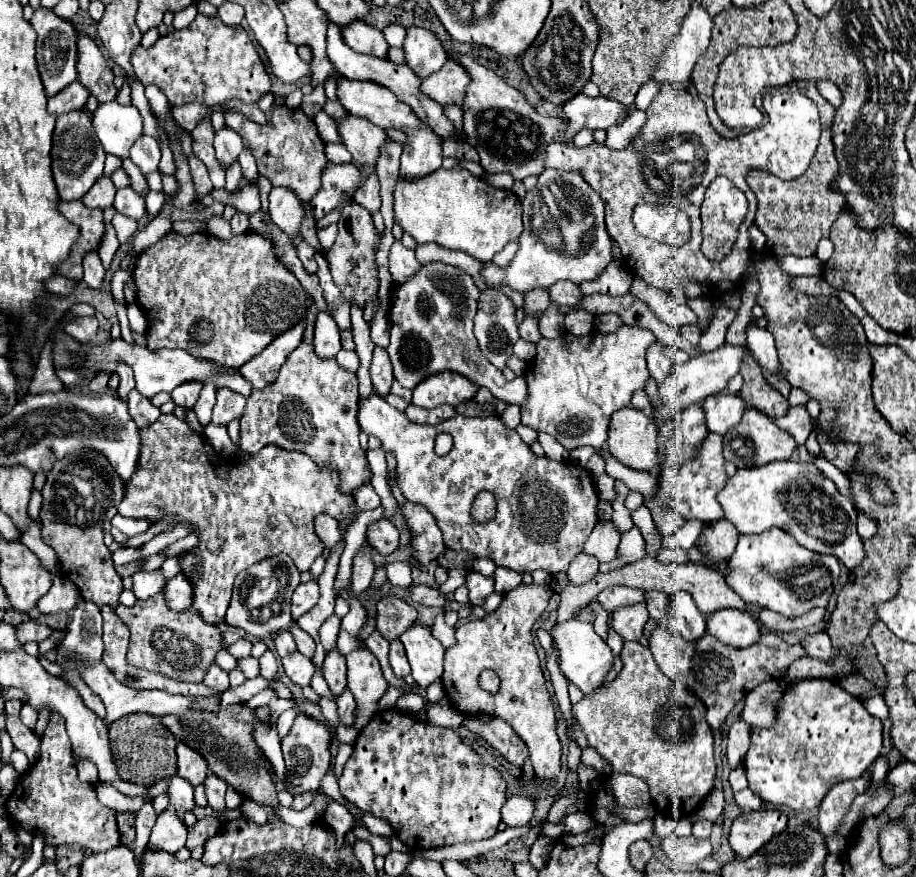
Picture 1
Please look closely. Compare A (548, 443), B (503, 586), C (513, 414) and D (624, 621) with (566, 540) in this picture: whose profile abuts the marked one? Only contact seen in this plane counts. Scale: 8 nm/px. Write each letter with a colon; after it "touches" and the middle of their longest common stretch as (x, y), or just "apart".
A: touches (554, 459)
B: touches (510, 569)
C: touches (505, 425)
D: apart

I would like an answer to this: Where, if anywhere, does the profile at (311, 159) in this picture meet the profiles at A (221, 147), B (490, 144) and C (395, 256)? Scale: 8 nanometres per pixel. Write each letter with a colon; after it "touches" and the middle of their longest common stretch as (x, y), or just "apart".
A: touches (237, 133)
B: apart
C: apart

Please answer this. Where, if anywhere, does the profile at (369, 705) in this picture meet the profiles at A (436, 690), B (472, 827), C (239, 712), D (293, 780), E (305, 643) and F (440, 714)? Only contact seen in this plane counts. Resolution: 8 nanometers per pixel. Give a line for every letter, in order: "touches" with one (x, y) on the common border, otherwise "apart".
A: apart
B: touches (366, 723)
C: apart
D: apart
E: apart
F: apart

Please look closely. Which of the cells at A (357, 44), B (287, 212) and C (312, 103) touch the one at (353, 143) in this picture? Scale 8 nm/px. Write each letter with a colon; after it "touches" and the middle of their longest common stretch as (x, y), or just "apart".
A: apart
B: apart
C: apart

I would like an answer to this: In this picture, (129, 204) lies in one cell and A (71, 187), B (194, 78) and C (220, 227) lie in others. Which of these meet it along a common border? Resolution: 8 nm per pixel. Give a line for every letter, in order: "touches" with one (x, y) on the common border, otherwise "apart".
A: apart
B: apart
C: apart

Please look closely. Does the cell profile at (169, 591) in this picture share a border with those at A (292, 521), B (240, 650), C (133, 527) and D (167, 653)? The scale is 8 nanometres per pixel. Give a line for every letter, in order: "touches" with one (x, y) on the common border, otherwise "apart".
A: touches (191, 587)
B: apart
C: apart
D: touches (170, 607)

